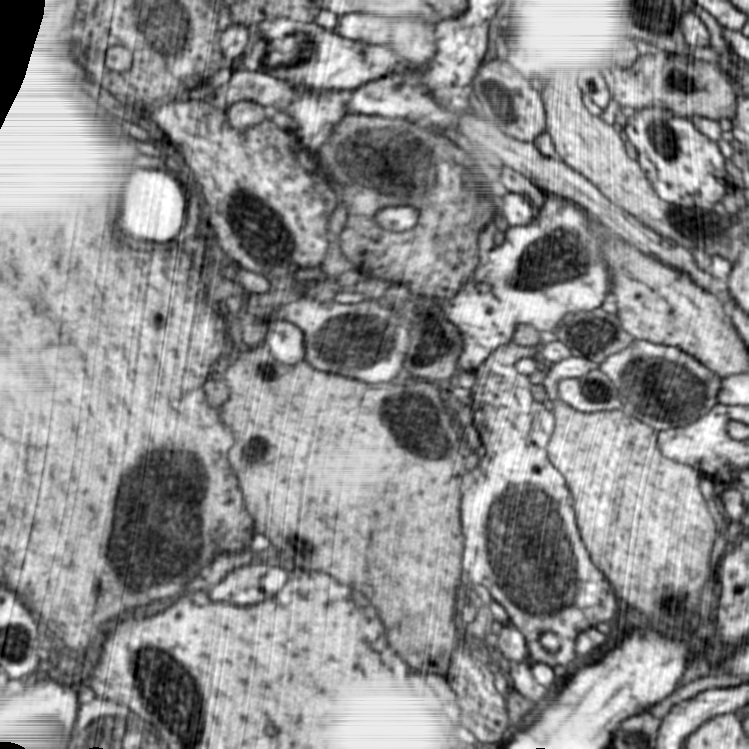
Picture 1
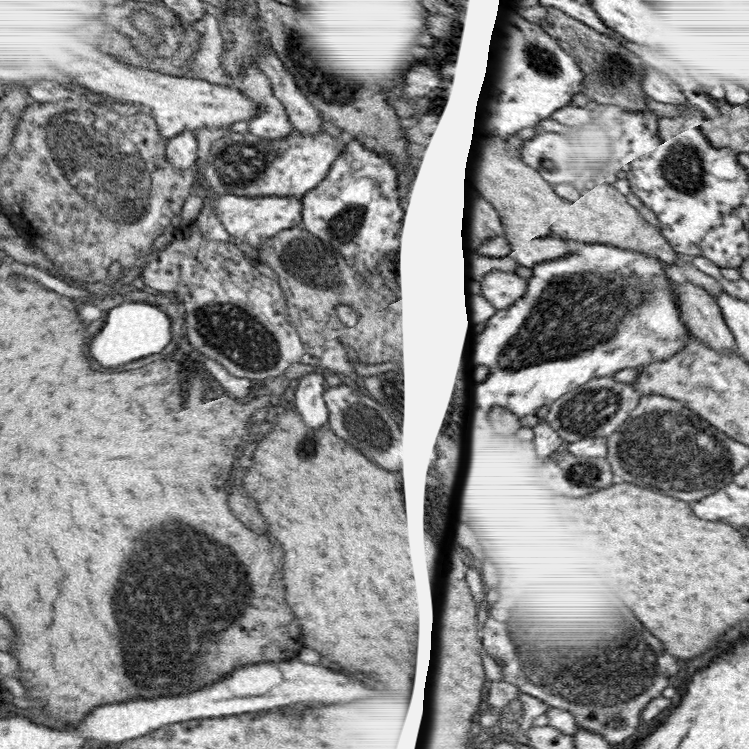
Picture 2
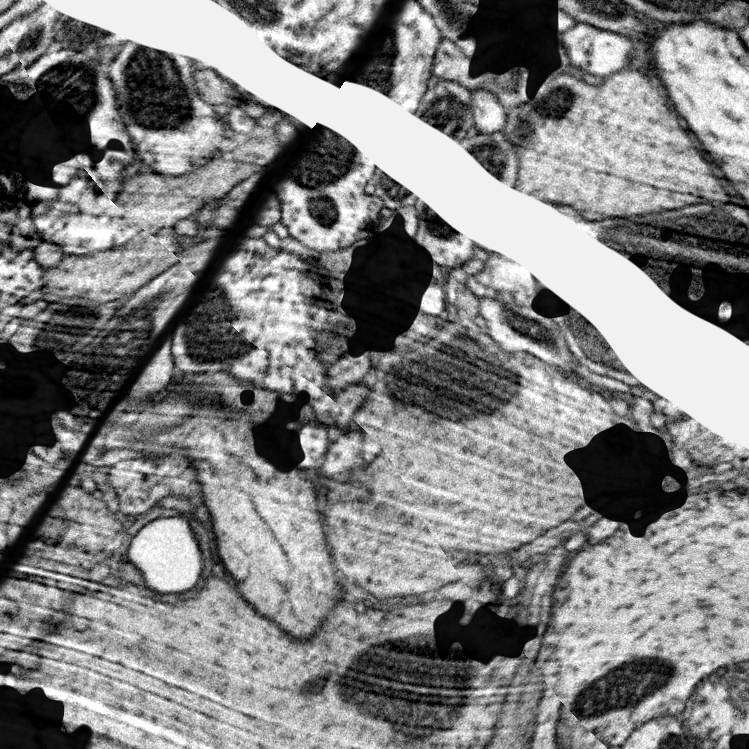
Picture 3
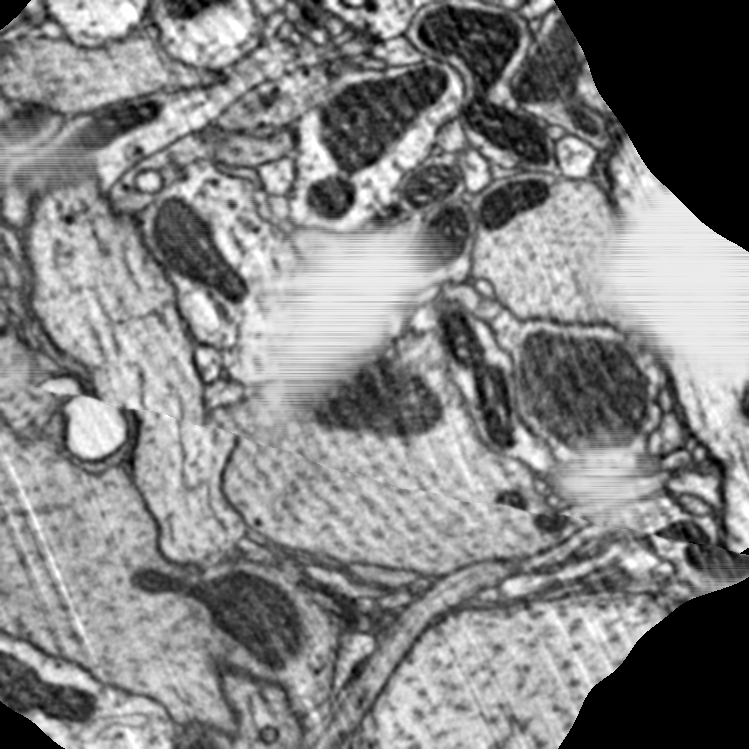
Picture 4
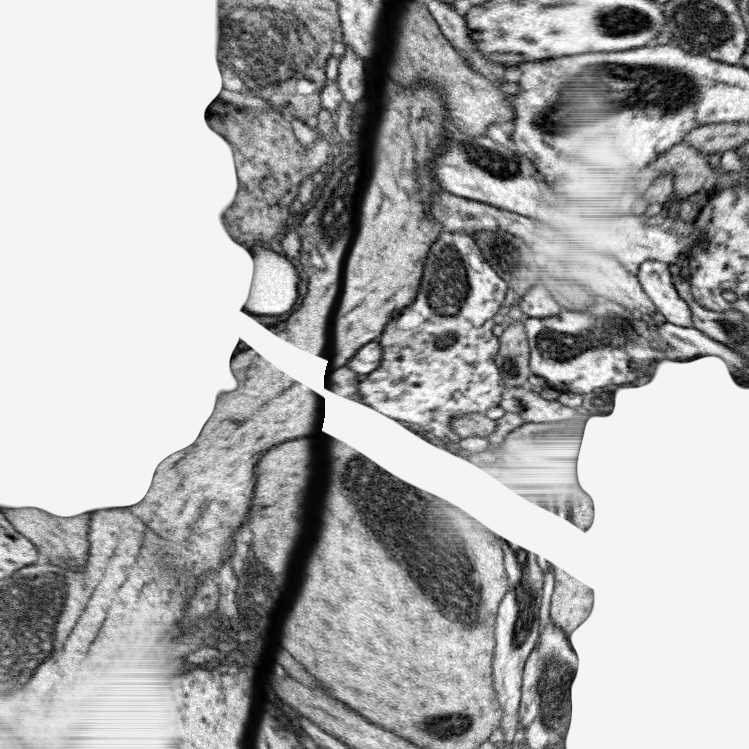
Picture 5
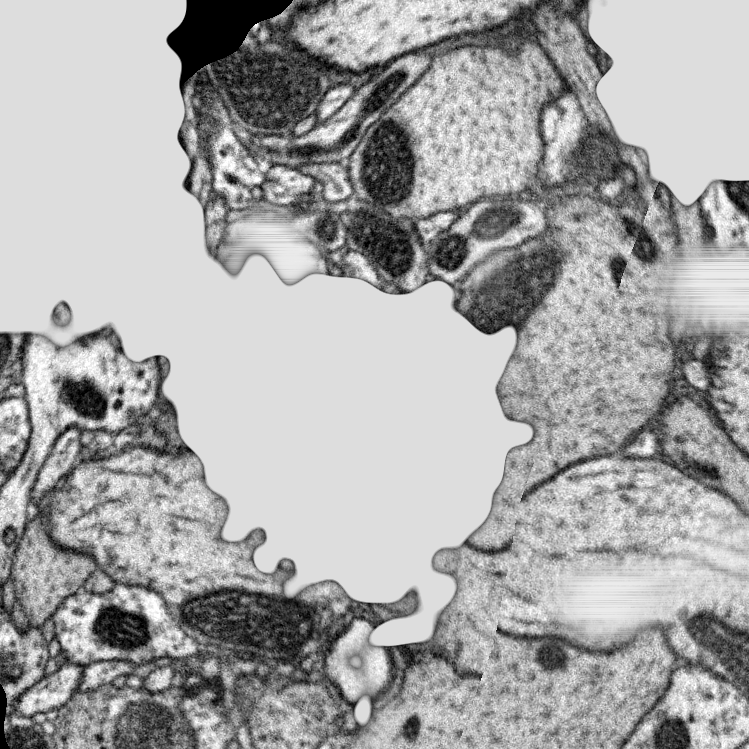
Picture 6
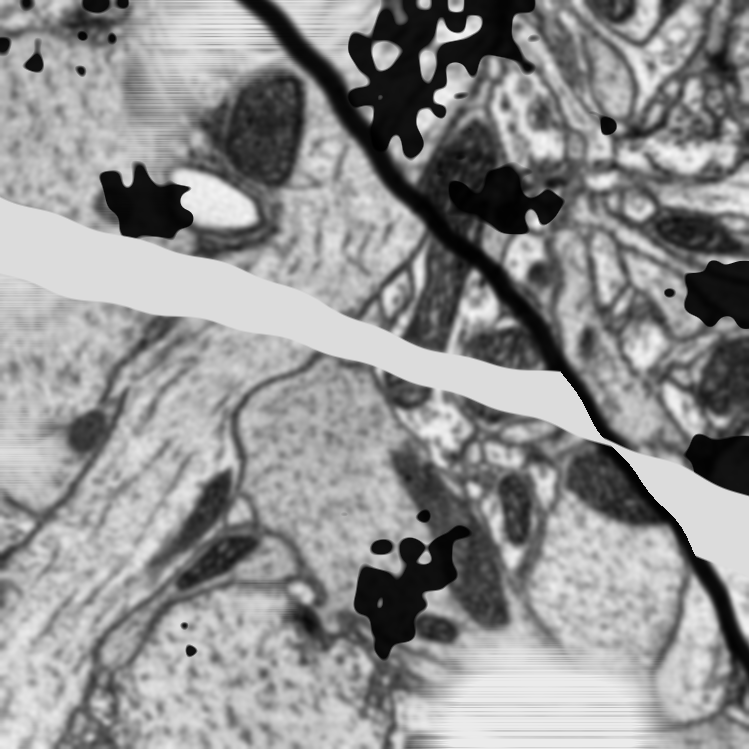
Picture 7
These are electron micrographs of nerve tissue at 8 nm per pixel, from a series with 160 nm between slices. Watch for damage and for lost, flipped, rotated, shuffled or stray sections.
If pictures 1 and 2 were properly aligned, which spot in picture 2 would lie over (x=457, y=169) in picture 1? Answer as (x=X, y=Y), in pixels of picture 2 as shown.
(x=374, y=272)

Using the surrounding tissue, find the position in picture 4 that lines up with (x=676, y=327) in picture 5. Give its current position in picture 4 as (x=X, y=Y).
(x=408, y=68)

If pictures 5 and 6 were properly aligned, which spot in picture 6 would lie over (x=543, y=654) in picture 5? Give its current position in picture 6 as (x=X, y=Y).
(x=540, y=183)

